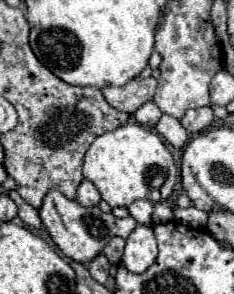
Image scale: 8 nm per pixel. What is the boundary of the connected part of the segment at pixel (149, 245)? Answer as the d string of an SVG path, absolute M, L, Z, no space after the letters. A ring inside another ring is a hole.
M138 225L126 239L126 249L120 263L130 273L144 273L156 261L156 255L158 255L158 245L152 227Z

